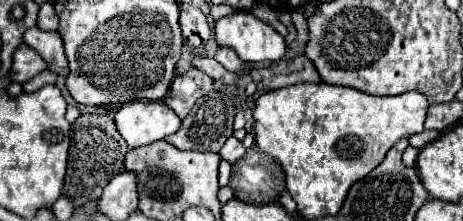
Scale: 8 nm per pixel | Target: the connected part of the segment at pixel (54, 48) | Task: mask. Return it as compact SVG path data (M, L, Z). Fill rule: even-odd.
M37 26L25 30L23 34L23 42L27 46L31 46L33 50L37 50L43 60L49 64L49 68L59 70L59 68L67 68L67 58L65 58L65 48L63 48L63 40L59 32L45 32L39 30Z

